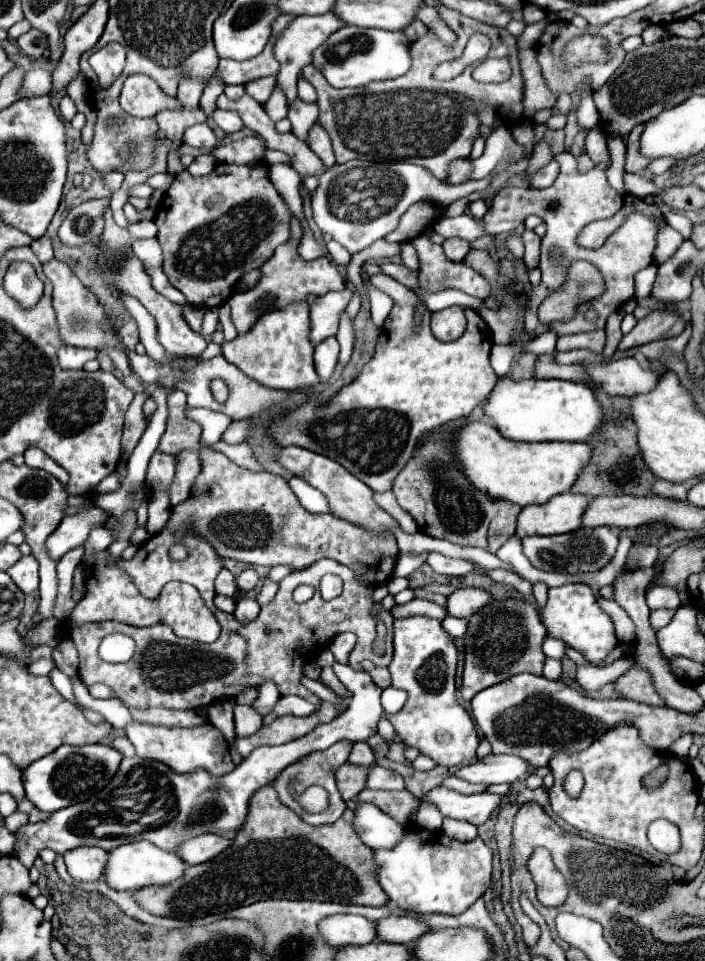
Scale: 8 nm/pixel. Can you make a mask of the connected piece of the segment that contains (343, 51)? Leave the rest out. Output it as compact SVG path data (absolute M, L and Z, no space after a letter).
M343 26L333 32L315 52L311 62L333 88L361 86L371 80L385 80L401 76L411 66L409 56L409 40L403 32L389 30L373 30L359 26Z

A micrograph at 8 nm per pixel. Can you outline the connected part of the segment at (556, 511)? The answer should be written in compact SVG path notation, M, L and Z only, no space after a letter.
M557 494L545 504L525 506L517 516L515 534L527 536L553 536L573 532L581 526L581 514L589 504L589 496L581 494Z

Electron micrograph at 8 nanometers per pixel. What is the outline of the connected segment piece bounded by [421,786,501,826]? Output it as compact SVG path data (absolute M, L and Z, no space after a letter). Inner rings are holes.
M439 786L439 788L433 788L431 792L427 792L421 798L421 802L437 806L437 810L445 818L467 820L475 826L481 826L487 818L491 818L495 814L495 810L501 804L501 796L487 794L487 792L463 796L455 790L447 790L447 788Z

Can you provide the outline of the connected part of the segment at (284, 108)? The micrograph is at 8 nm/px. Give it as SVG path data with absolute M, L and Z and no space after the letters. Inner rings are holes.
M275 84L275 88L273 88L269 100L263 104L263 110L265 110L265 114L267 114L273 122L279 122L279 120L283 120L287 117L289 110L287 98L283 95L283 90L279 88L279 84Z

